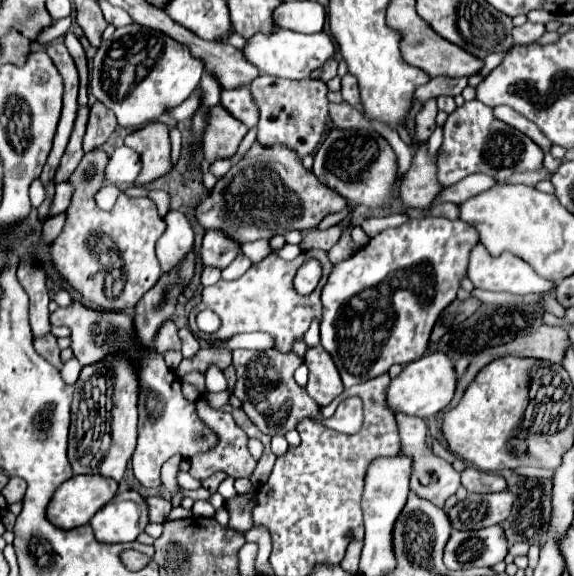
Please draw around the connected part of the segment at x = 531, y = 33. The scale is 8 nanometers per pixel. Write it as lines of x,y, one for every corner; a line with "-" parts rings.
525,23
521,27
513,29
513,41
519,45
529,45
541,39
541,35
545,33
545,25
543,23

